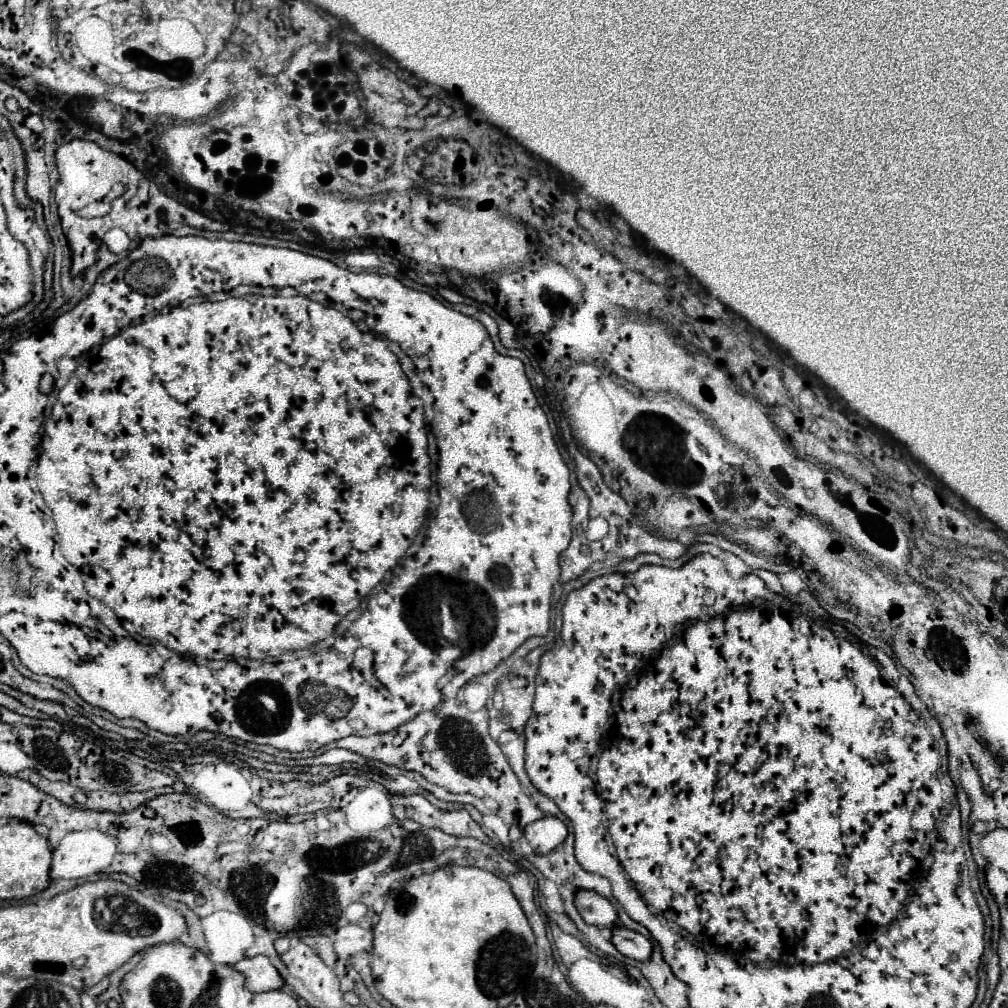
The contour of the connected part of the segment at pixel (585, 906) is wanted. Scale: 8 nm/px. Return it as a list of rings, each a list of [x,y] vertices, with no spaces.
[[[576,889],[574,907],[582,915],[586,923],[594,923],[598,927],[610,927],[616,921],[614,905],[592,889]]]

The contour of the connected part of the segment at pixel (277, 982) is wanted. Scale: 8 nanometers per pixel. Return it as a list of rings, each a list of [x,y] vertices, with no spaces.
[[[264,955],[246,957],[240,963],[236,963],[234,967],[246,975],[246,985],[252,993],[274,991],[274,989],[284,989],[286,987],[286,981],[280,975],[280,971]]]

